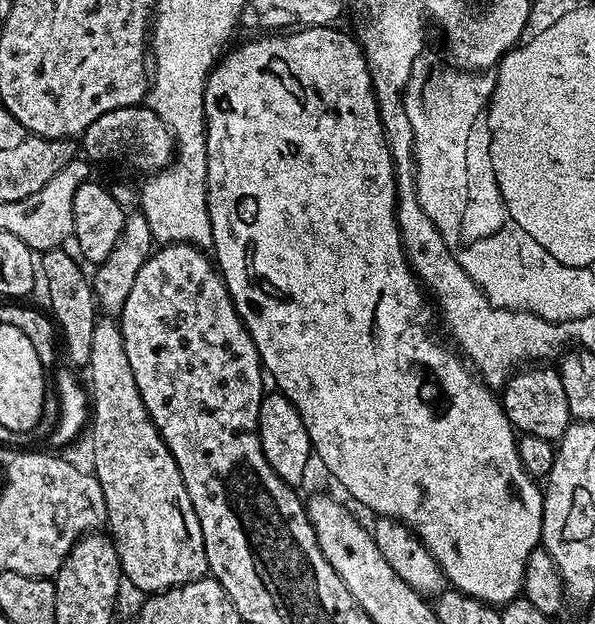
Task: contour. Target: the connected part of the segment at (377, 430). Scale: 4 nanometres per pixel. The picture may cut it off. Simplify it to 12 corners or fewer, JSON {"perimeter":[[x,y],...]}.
{"perimeter":[[369,57],[208,76],[214,260],[315,459],[455,591],[544,494],[404,255]]}

